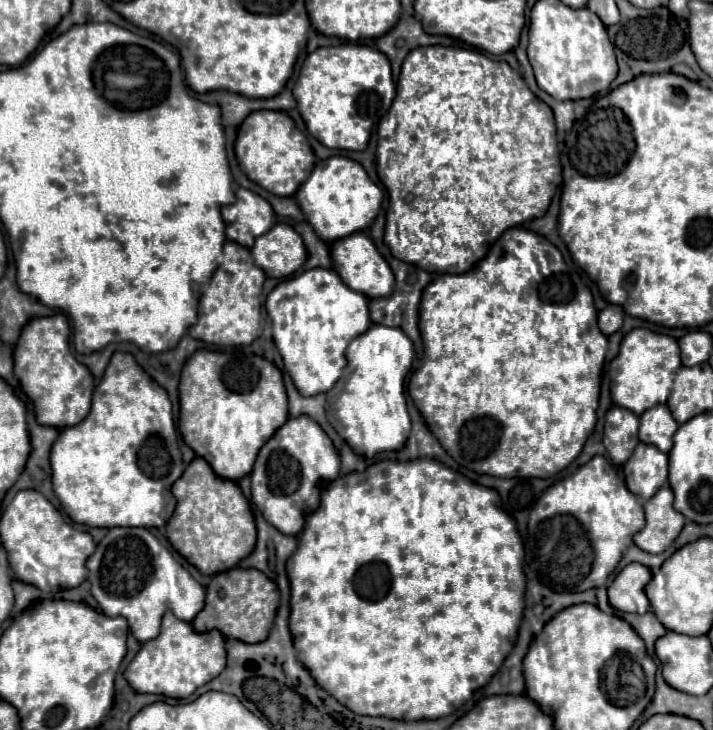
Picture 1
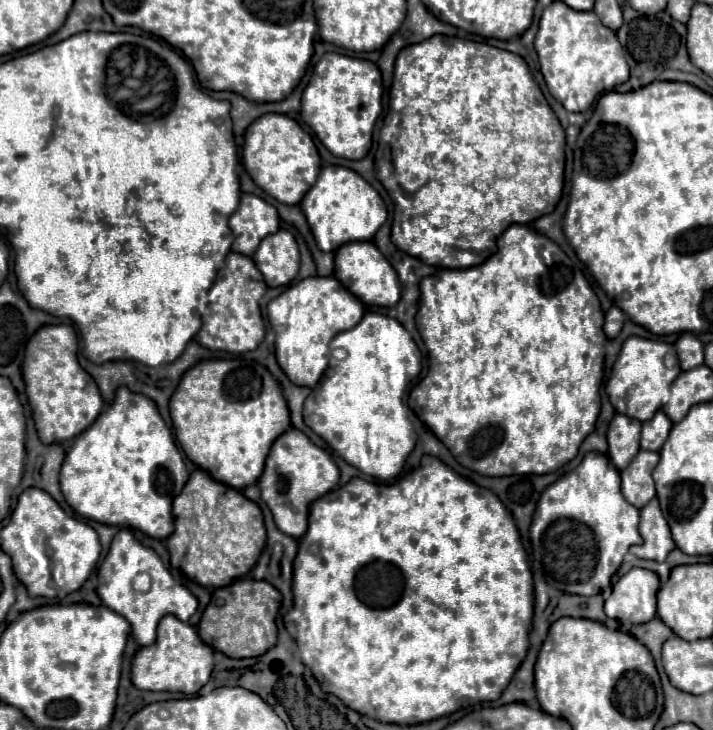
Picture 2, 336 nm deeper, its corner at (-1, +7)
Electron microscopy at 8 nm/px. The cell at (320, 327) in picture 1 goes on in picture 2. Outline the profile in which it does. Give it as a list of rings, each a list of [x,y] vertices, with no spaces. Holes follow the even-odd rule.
[[[306,277],[294,285],[290,285],[286,291],[282,291],[276,299],[268,303],[268,319],[270,325],[276,333],[276,359],[282,371],[288,375],[288,379],[294,385],[304,385],[304,387],[316,387],[320,381],[324,369],[328,367],[330,359],[330,341],[336,333],[352,329],[360,319],[364,317],[364,303],[358,297],[352,297],[336,277]]]

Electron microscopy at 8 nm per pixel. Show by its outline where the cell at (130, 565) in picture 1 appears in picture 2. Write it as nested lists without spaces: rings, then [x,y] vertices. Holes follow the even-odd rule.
[[[120,529],[112,539],[110,551],[98,569],[98,595],[106,607],[128,619],[138,645],[152,645],[156,637],[156,625],[164,615],[172,613],[180,621],[188,621],[198,609],[198,599],[192,595],[192,591],[176,581],[164,567],[158,553],[152,547],[142,545],[130,529]],[[138,573],[148,573],[152,577],[152,587],[148,593],[136,593],[132,589],[130,581]]]

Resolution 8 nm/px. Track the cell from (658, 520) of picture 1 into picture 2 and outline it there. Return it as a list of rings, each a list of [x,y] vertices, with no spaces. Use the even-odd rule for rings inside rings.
[[[656,497],[640,511],[640,535],[642,545],[632,545],[630,549],[630,553],[634,553],[640,559],[664,561],[666,555],[676,547]]]

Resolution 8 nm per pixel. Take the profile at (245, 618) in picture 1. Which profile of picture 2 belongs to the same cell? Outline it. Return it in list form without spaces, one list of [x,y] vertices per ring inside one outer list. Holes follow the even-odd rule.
[[[242,577],[232,585],[218,589],[216,595],[224,597],[224,605],[218,607],[210,603],[204,609],[202,619],[198,623],[198,633],[206,645],[210,645],[216,651],[222,651],[228,657],[240,659],[240,657],[262,655],[276,643],[278,629],[274,615],[278,613],[282,595],[274,585],[270,585],[268,581]]]

